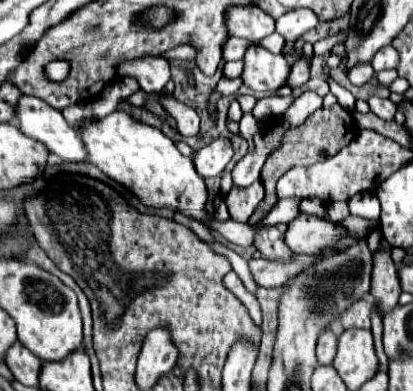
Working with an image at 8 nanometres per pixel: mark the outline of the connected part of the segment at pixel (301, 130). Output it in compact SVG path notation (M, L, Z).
M333 105L331 109L317 109L313 115L307 117L307 121L295 129L291 129L285 139L283 139L283 145L279 151L271 153L269 159L265 161L263 169L261 169L261 183L265 187L265 199L259 203L259 207L255 209L255 213L249 217L249 225L255 225L259 223L261 217L265 217L273 205L277 203L277 195L275 195L275 183L277 179L289 169L289 167L295 167L295 165L313 165L321 159L327 159L327 157L333 157L339 149L343 149L345 145L349 145L353 139L357 137L357 123L353 119L353 115L349 111L345 111L341 105Z

